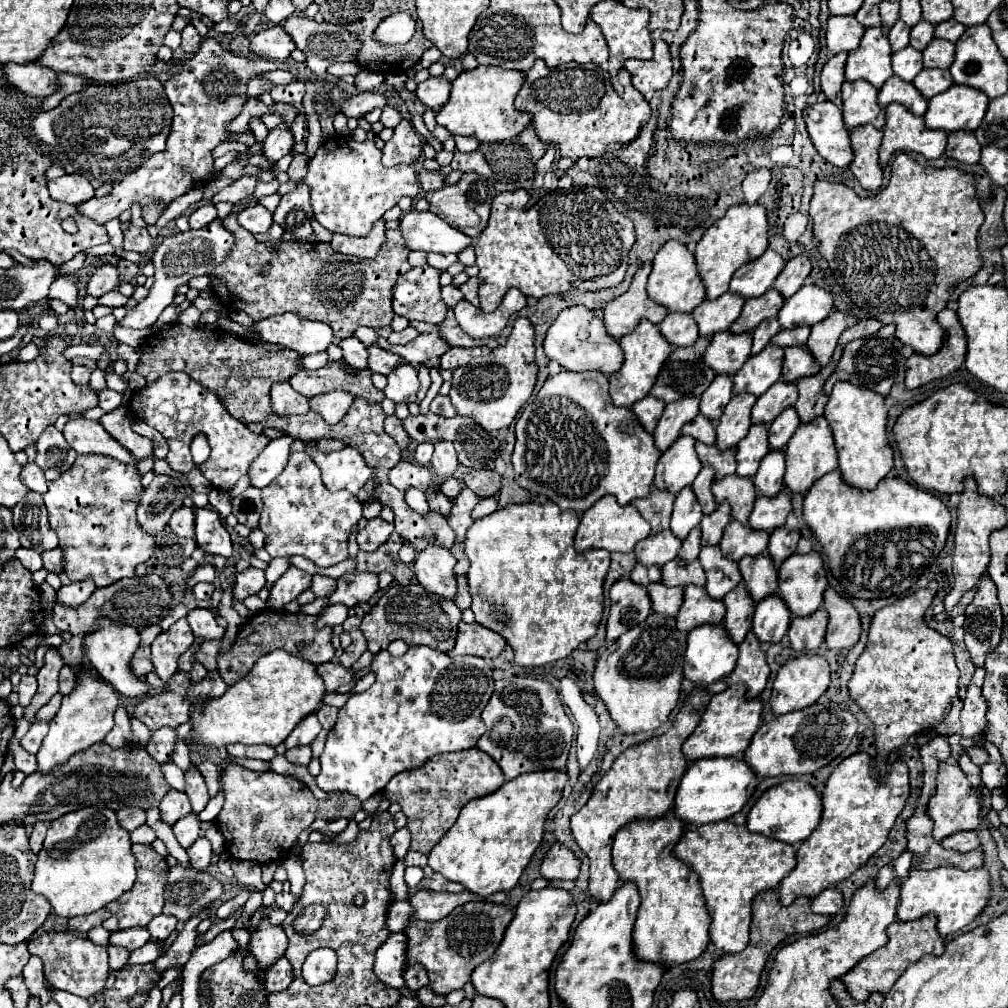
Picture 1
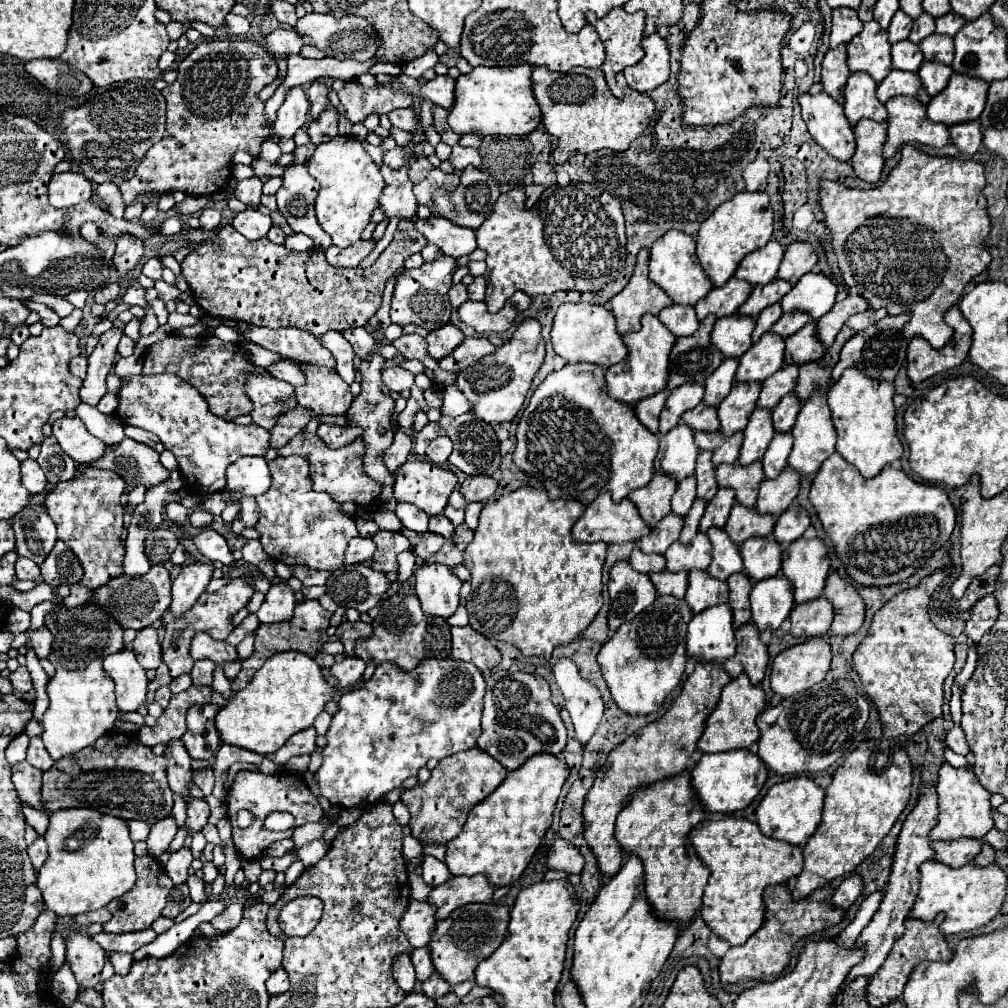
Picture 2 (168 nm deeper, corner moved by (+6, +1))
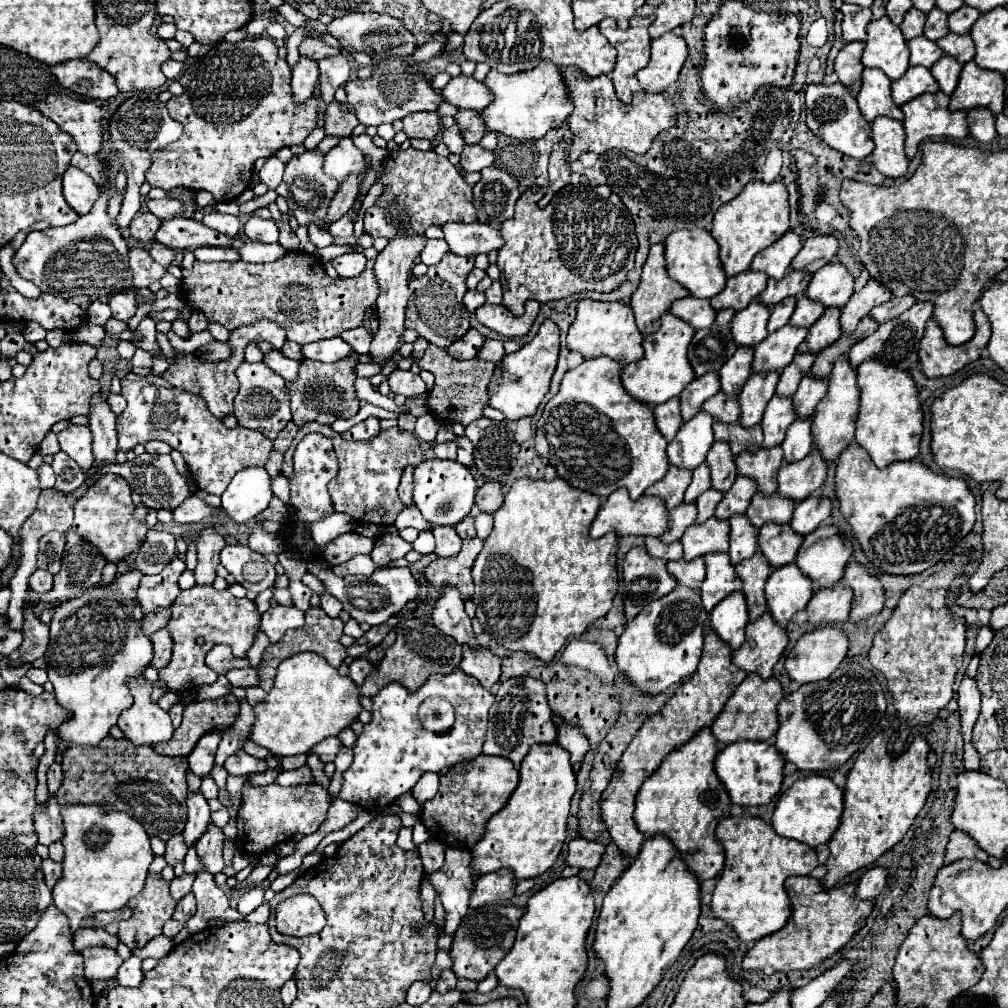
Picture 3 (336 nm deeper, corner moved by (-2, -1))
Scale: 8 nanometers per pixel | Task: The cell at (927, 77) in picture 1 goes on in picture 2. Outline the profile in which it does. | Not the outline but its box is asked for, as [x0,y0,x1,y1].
[919,61,953,97]

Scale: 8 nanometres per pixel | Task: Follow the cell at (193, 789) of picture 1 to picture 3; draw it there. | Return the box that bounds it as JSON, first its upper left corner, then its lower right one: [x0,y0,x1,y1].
[195,823,223,875]

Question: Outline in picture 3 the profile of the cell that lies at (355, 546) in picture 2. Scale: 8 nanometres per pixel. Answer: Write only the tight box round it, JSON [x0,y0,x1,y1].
[333,555,375,577]

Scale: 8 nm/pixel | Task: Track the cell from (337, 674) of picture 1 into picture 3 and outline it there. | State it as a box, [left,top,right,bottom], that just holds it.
[349,659,375,685]

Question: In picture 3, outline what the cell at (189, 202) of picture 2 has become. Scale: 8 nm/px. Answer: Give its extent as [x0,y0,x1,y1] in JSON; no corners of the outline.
[145,199,181,219]

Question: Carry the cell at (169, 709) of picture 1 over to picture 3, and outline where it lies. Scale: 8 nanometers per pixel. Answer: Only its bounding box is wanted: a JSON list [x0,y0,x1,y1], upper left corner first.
[153,695,239,757]

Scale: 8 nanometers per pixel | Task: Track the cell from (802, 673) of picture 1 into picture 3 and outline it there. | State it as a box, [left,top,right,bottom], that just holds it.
[785,625,849,685]

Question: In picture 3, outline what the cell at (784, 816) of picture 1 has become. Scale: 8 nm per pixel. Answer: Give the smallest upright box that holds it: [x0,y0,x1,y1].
[773,775,843,847]

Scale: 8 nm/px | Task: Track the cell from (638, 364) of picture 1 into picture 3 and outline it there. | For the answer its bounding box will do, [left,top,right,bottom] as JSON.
[623,311,695,405]

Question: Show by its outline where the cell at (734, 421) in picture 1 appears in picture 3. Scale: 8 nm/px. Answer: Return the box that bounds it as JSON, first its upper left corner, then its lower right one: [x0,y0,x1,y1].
[739,371,779,427]

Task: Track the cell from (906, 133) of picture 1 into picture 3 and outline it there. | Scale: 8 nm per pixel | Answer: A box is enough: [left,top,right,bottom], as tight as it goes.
[901,91,969,157]

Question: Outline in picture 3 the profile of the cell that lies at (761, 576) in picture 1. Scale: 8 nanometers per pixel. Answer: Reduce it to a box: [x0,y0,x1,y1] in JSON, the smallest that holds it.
[759,523,803,569]

